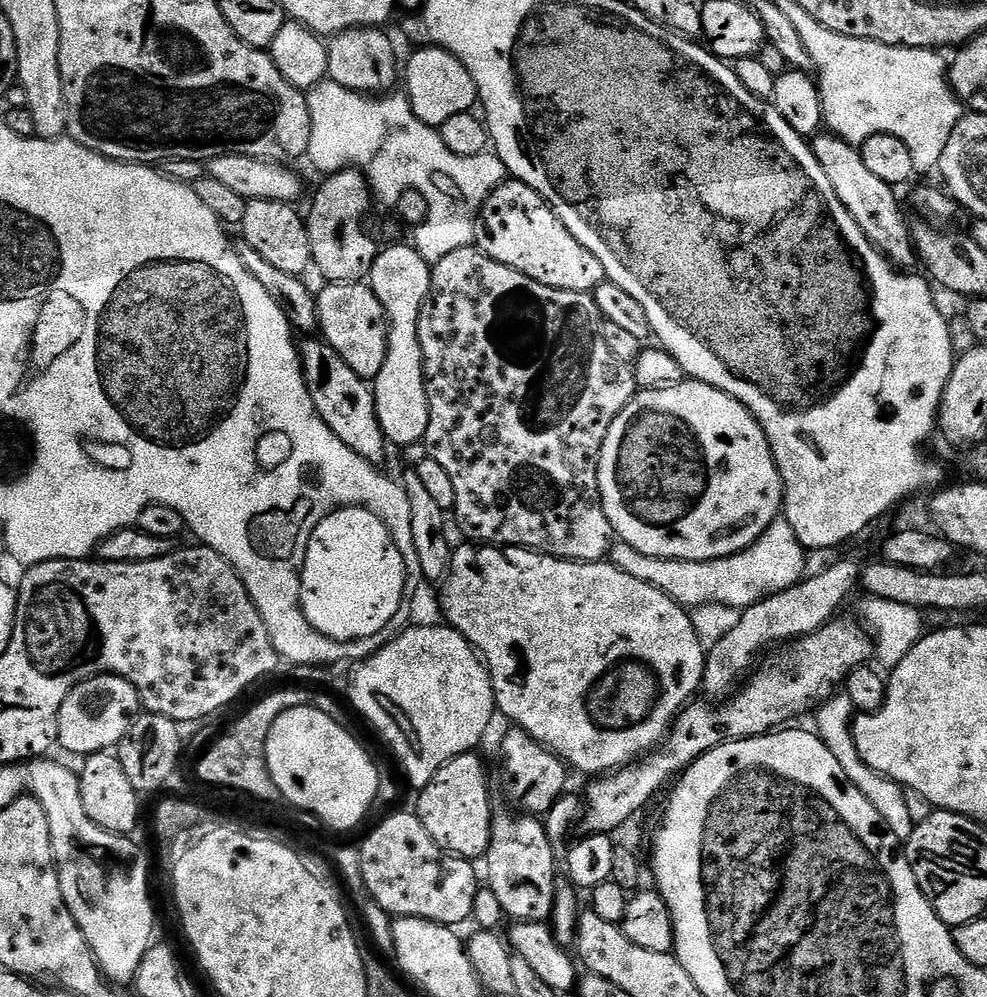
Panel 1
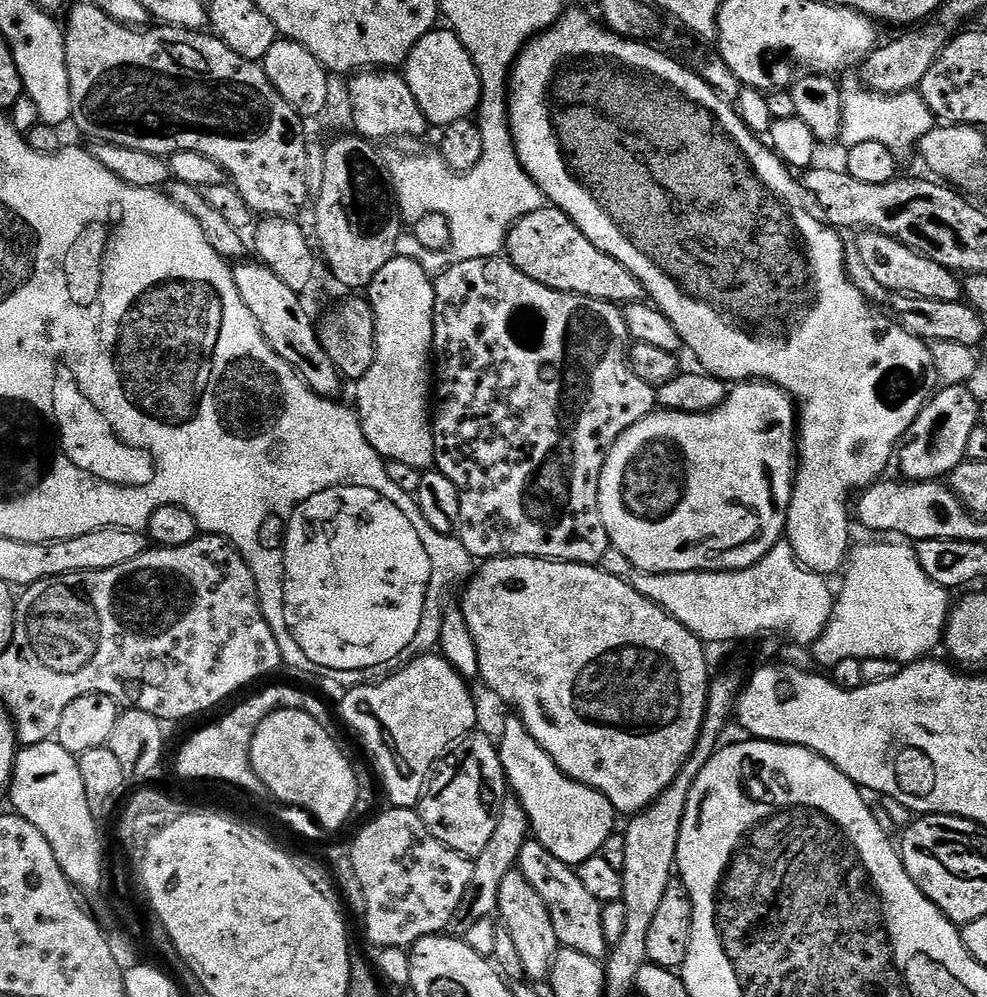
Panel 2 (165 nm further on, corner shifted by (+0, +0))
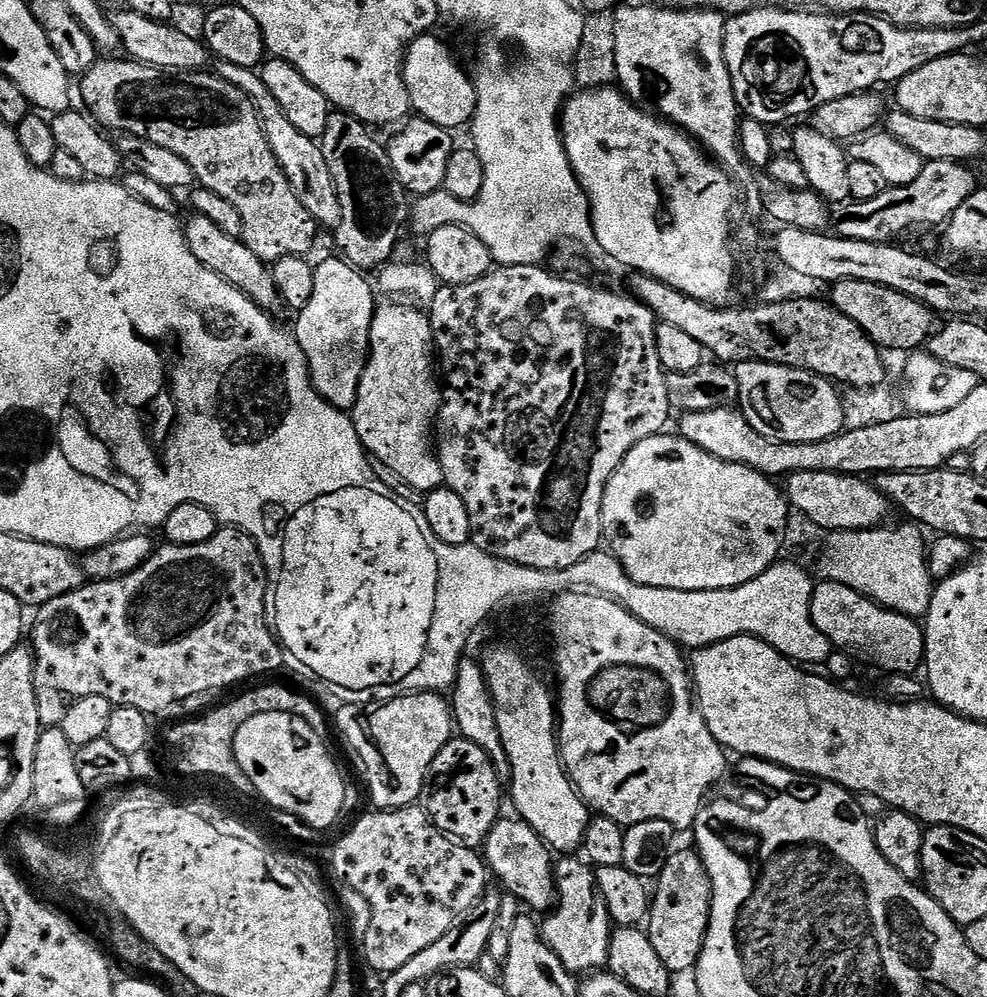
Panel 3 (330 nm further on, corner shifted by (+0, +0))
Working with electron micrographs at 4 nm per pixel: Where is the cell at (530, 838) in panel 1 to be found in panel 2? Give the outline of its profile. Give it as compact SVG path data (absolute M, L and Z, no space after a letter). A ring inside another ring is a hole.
M514 870L506 874L506 878L502 878L502 886L498 889L496 911L503 931L510 934L514 942L514 950L518 950L518 958L525 977L529 981L547 981L548 972L552 968L552 960L558 951L554 924L550 922L550 910L546 910L546 902L538 898L538 890L534 890L534 886L526 882L526 878L519 870Z

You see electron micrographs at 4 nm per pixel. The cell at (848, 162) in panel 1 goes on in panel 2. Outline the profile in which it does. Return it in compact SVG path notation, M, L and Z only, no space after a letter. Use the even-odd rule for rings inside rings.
M864 230L856 240L856 252L860 255L860 264L868 271L868 276L880 288L891 294L917 296L919 300L934 302L961 302L962 284L957 273L943 268L938 263L920 256L906 245L880 232Z

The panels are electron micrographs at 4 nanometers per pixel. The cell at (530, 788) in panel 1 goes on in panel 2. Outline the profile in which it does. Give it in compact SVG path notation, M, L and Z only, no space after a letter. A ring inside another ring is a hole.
M505 798L500 804L498 822L494 826L494 835L482 854L474 858L472 866L472 881L466 886L466 894L462 894L462 902L458 910L454 910L454 921L473 922L487 920L497 915L498 889L502 886L502 878L517 867L522 846L530 838L530 825L524 807L515 798Z

